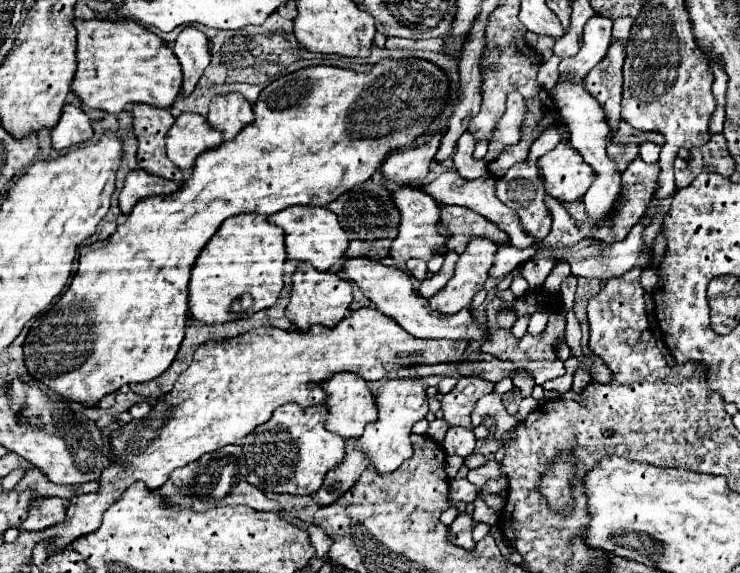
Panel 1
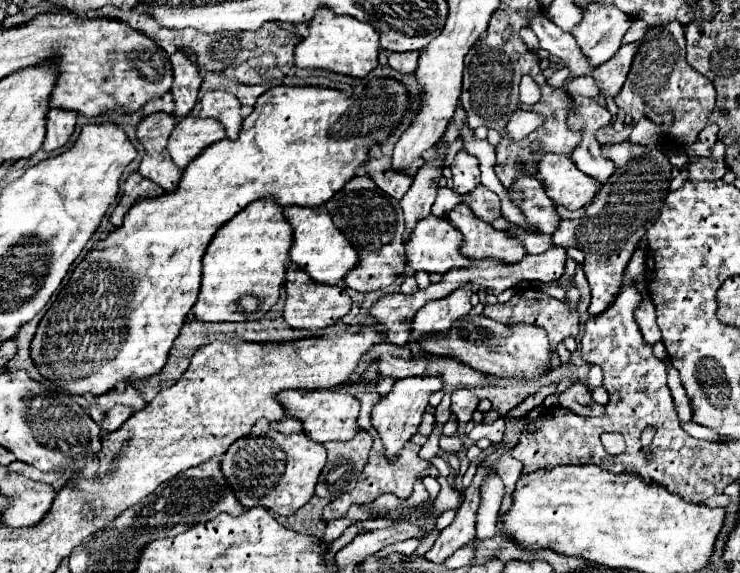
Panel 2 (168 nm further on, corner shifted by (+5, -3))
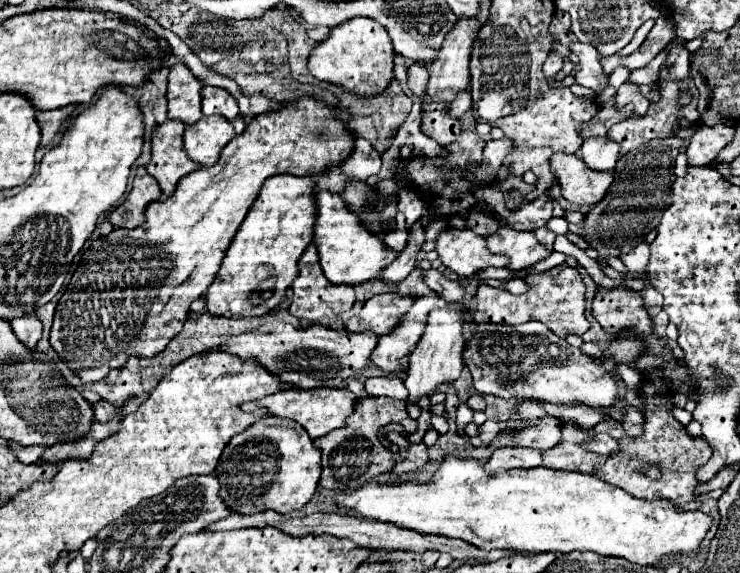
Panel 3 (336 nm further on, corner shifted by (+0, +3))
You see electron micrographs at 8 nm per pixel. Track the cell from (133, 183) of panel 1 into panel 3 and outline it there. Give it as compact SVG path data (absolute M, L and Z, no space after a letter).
M137 172L133 190L127 194L125 202L107 214L113 228L137 228L145 222L145 208L161 198L161 188L153 176L147 172Z

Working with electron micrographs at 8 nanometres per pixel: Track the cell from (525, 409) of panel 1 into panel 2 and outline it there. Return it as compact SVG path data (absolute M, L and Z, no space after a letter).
M496 418L494 422L484 422L484 424L476 424L472 428L472 432L468 434L470 440L480 440L480 438L488 438L492 442L500 442L502 440L502 434L504 434L504 418Z

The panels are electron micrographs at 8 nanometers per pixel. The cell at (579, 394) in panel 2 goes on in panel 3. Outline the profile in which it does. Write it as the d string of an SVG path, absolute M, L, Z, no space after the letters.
M629 406L629 408L625 410L625 418L623 418L625 434L629 434L629 436L641 436L643 422L645 422L645 418L643 418L643 414L641 414L637 408Z

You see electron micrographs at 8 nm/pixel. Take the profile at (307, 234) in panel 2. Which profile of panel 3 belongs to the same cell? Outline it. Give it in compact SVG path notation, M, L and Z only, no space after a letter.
M317 192L317 224L315 224L315 238L319 250L321 268L333 284L347 284L357 286L369 280L377 280L381 272L397 258L395 250L389 250L381 238L369 234L361 220L351 212L345 210L345 202L341 202L339 194L333 192Z

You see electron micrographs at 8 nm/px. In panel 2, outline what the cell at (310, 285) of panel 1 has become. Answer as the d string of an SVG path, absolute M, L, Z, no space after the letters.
M314 280L308 282L286 282L286 304L284 304L284 320L290 328L300 330L322 330L338 322L342 316L350 312L352 300L346 294L344 288L328 286L328 284L316 284Z

